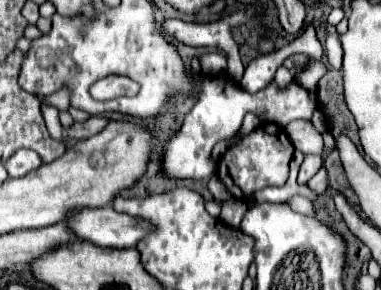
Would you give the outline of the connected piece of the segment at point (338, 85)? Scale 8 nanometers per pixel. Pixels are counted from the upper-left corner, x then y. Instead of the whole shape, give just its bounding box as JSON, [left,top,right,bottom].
[318,70,362,150]

